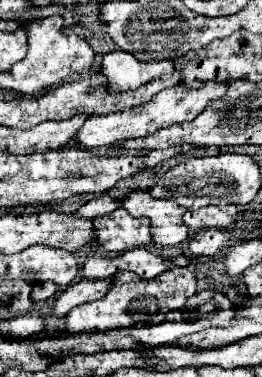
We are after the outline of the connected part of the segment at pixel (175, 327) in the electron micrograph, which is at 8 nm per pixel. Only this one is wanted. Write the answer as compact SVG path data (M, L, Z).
M171 311L167 315L169 321L149 325L149 327L133 327L133 337L145 345L159 347L159 345L171 345L183 335L193 333L193 319L183 319L183 321L171 321L177 319L181 311Z

